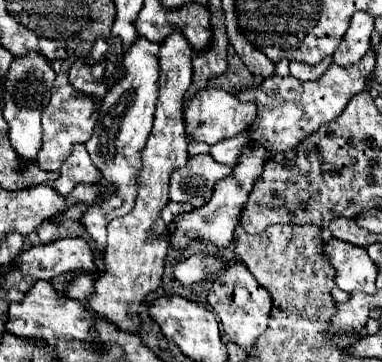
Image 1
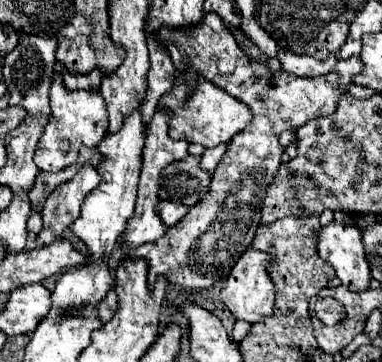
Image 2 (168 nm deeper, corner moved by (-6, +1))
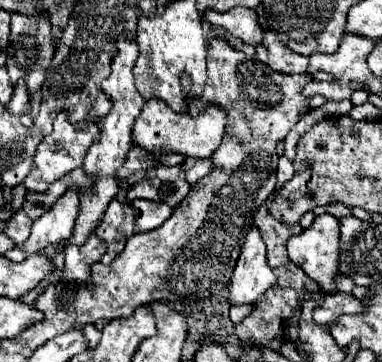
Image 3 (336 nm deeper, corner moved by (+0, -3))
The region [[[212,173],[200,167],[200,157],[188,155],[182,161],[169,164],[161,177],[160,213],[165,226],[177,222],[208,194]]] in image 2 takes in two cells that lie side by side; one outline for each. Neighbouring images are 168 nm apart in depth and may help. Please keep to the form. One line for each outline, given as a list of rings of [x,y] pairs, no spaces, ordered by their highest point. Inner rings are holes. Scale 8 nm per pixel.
[[[188,155],[182,161],[169,164],[161,177],[161,201],[197,206],[208,194],[212,173],[200,167],[200,157]]]
[[[163,200],[160,205],[162,222],[164,222],[167,227],[175,226],[177,222],[180,222],[182,217],[188,214],[189,210],[189,206],[185,206],[180,202]]]

